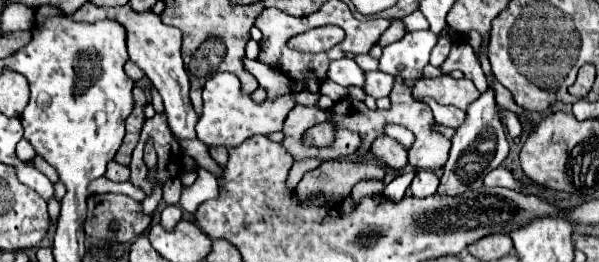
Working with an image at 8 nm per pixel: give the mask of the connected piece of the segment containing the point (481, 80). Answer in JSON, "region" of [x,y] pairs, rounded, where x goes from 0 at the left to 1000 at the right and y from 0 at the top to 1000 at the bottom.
{"region":[[[778,153],[758,160],[748,221],[741,229],[741,244],[731,267],[741,275],[741,282],[748,282],[755,267],[768,267],[768,275],[775,275],[778,298],[785,298],[791,313],[798,351],[808,351],[815,336],[815,313],[811,313],[811,290],[808,290],[808,275],[801,260],[801,237],[791,214],[791,191]]]}

